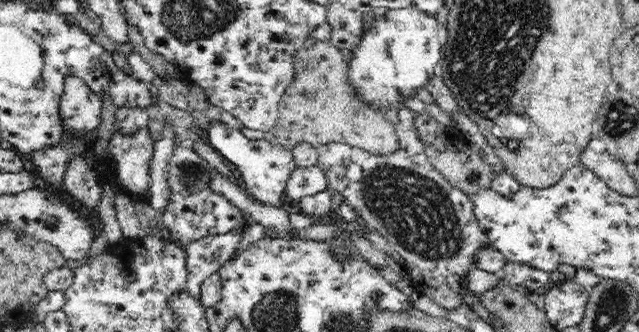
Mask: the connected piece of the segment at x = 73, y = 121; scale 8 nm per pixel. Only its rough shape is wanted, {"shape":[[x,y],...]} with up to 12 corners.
{"shape":[[64,78],[60,105],[68,129],[100,125],[102,99],[82,78]]}

